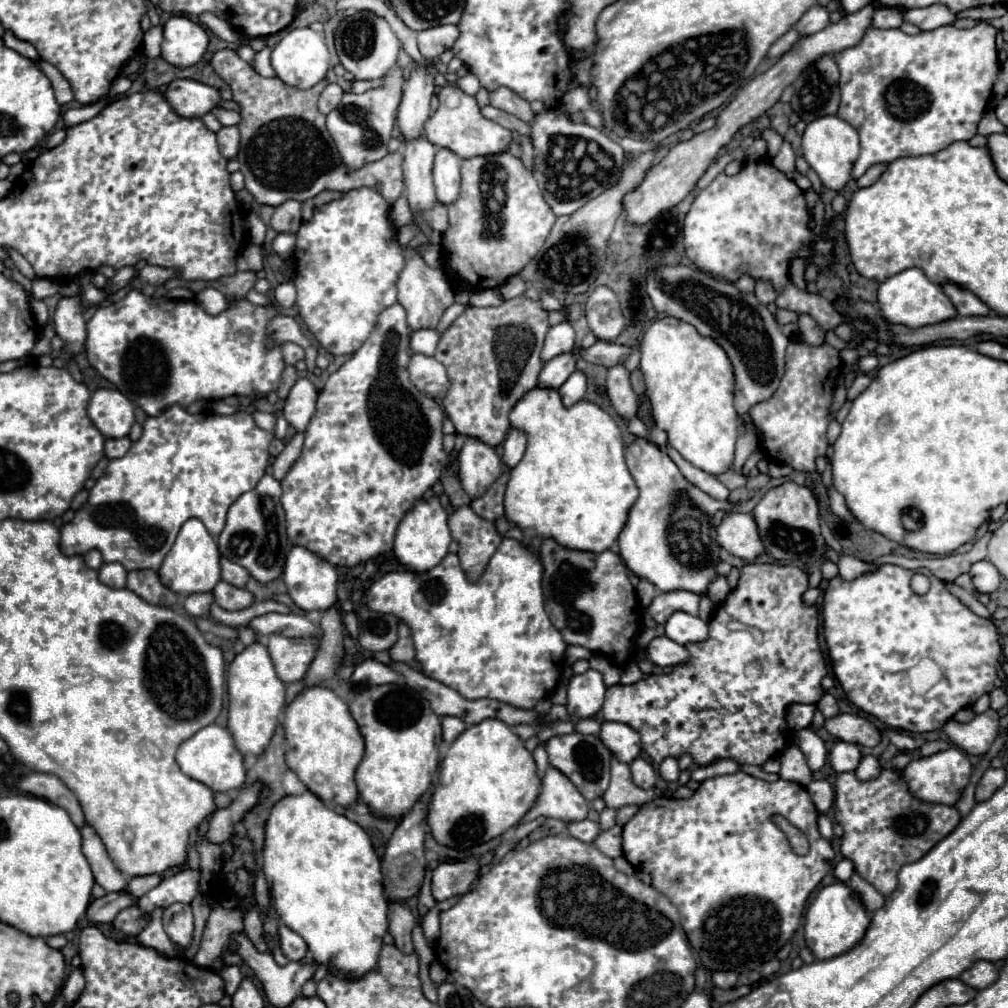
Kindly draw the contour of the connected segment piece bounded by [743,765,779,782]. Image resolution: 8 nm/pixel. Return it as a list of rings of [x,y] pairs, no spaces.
[[[743,765],[743,772],[749,774],[755,778],[760,778],[761,780],[767,780],[767,782],[771,782],[771,780],[777,780],[779,776],[777,774],[767,774],[767,772],[763,772],[763,768],[761,766],[755,765]]]

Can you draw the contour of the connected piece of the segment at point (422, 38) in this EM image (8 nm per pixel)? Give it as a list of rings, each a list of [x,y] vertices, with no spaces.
[[[445,24],[445,26],[435,26],[419,32],[417,42],[425,58],[437,58],[441,52],[449,50],[457,38],[459,38],[459,26]]]

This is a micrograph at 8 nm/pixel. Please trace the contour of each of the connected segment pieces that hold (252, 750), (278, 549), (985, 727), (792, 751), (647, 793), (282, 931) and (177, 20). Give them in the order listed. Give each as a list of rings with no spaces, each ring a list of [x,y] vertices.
[[[253,642],[233,658],[227,670],[229,692],[229,732],[243,754],[261,754],[279,722],[285,708],[285,684],[277,678],[269,650],[261,642]]]
[[[265,474],[259,484],[241,494],[229,508],[227,524],[219,536],[219,550],[231,562],[241,564],[259,582],[273,582],[283,576],[285,558],[291,550],[291,540],[285,530],[285,516],[281,508],[281,484],[271,474]]]
[[[987,710],[967,724],[949,720],[943,726],[943,732],[957,748],[973,756],[983,756],[999,734],[999,714],[995,710]]]
[[[791,744],[783,750],[779,762],[781,762],[779,776],[783,780],[791,780],[791,782],[797,782],[797,784],[803,784],[803,786],[807,786],[813,780],[813,772],[809,770],[803,752],[795,744]]]
[[[613,758],[611,762],[611,784],[607,788],[607,792],[603,794],[603,800],[607,804],[607,808],[619,810],[623,806],[643,806],[647,802],[653,802],[657,798],[657,792],[651,790],[643,790],[639,786],[635,786],[631,782],[631,772],[627,764],[621,764],[619,760]]]
[[[279,924],[279,936],[281,936],[281,948],[283,948],[283,954],[289,958],[289,960],[303,960],[309,952],[305,940],[289,930],[285,924]]]
[[[171,16],[165,24],[161,56],[173,66],[187,68],[197,64],[209,46],[209,34],[187,16]]]

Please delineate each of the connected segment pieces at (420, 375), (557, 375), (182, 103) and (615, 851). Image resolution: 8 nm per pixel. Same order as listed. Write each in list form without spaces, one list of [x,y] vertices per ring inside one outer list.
[[[423,354],[411,356],[409,376],[411,376],[411,382],[421,392],[431,394],[431,388],[435,388],[435,398],[441,398],[445,394],[445,390],[449,388],[449,380],[447,380],[447,372],[445,372],[443,364],[439,364],[435,358],[429,358]]]
[[[563,352],[563,354],[555,356],[543,366],[543,372],[539,374],[539,386],[541,388],[559,388],[571,376],[571,372],[575,368],[577,368],[577,362],[575,362],[573,352]]]
[[[189,78],[173,80],[167,86],[165,98],[171,108],[185,118],[201,118],[203,114],[213,110],[221,100],[217,88]]]
[[[615,826],[615,828],[609,828],[605,832],[601,832],[597,838],[595,838],[595,848],[601,850],[605,856],[609,858],[617,858],[617,856],[623,856],[623,850],[621,850],[621,832],[623,828],[621,826]]]

